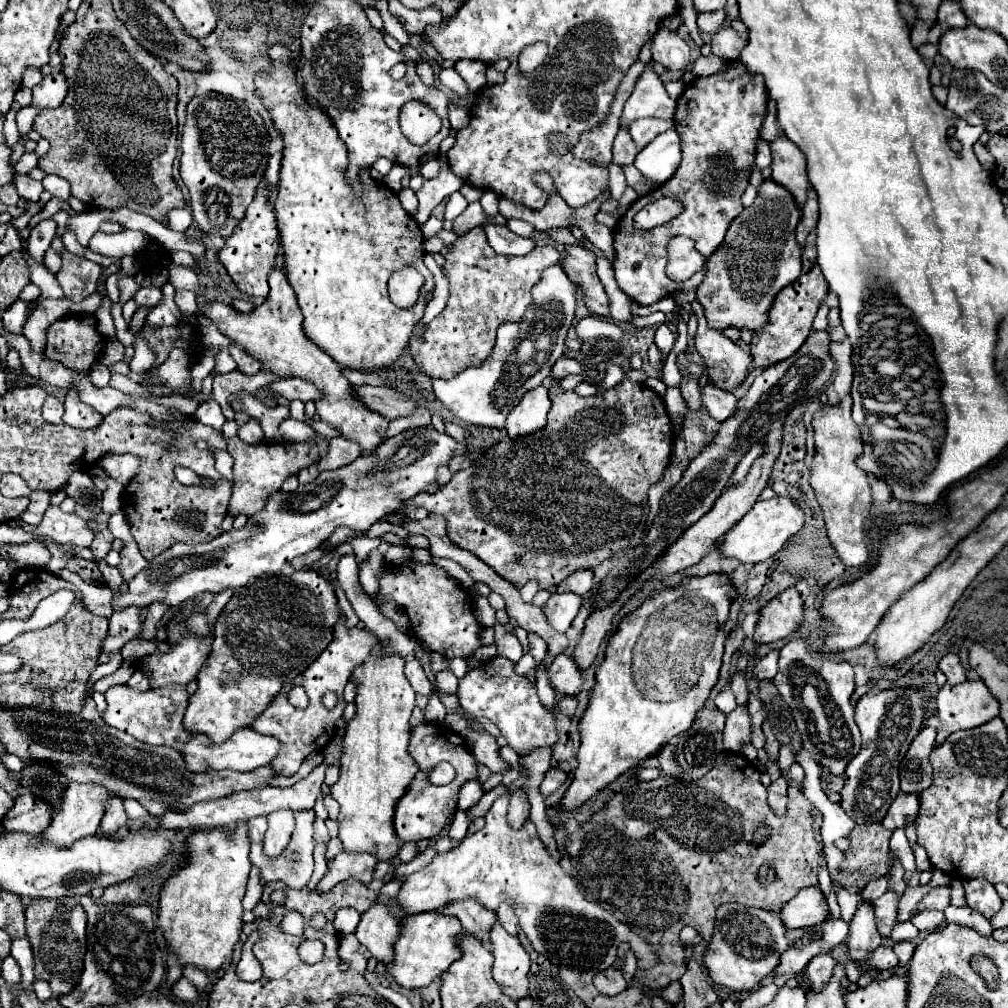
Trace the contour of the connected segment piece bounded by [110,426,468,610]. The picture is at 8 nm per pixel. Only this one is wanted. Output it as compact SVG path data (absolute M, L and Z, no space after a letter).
M432 426L400 432L382 442L374 454L360 456L344 468L322 472L314 482L298 486L296 492L276 492L266 508L252 516L242 530L224 532L212 542L198 546L182 542L170 546L152 558L132 580L124 580L120 584L120 594L112 596L110 606L112 610L124 610L128 606L146 608L152 602L162 602L174 608L198 594L218 594L228 588L244 586L250 578L276 574L290 564L292 558L326 542L338 526L366 532L376 520L400 508L404 500L414 498L428 484L436 482L440 464L448 464L450 458L464 456L466 452L466 444L454 442L448 434L436 432Z

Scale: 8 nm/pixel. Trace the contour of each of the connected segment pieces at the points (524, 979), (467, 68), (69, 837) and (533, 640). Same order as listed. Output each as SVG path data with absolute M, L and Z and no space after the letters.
M496 922L490 934L490 952L494 954L494 980L500 984L502 992L510 998L526 998L530 996L528 988L528 970L530 956L522 948L516 936L508 936L508 932Z
M460 60L460 62L456 62L454 68L462 76L462 80L468 84L470 92L478 92L480 88L486 86L486 66L482 62Z
M68 782L62 792L62 804L60 810L56 812L52 824L48 830L42 832L42 840L56 846L56 848L68 848L76 840L84 836L94 836L98 834L100 820L104 814L104 798L108 798L108 790L100 784L78 784L78 782Z
M528 634L528 640L530 640L530 654L534 656L536 666L540 666L546 660L546 642L536 634Z

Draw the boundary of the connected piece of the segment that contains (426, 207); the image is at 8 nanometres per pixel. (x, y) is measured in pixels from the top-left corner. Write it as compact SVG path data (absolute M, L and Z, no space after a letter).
M440 158L440 162L442 162L440 174L438 174L436 178L432 178L432 180L424 180L422 188L416 192L416 198L418 198L418 202L420 202L418 212L416 212L416 222L418 222L420 226L426 224L426 220L428 220L430 214L432 214L432 210L434 210L444 198L448 198L450 194L458 192L460 186L464 184L464 180L460 180L460 178L450 170L450 164L448 164L446 158Z

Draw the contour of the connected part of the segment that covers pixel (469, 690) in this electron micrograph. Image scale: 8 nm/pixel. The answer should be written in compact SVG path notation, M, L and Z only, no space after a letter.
M494 656L492 660L480 664L478 668L470 670L458 682L458 702L472 718L488 718L492 720L502 736L508 740L508 746L518 754L524 756L534 748L540 746L554 746L558 736L554 728L554 712L546 710L536 694L534 684L528 682L526 676L518 676L514 672L514 662Z

